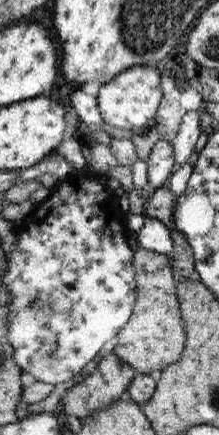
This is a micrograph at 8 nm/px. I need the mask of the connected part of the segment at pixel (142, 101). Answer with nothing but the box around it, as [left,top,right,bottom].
[97,66,161,131]

